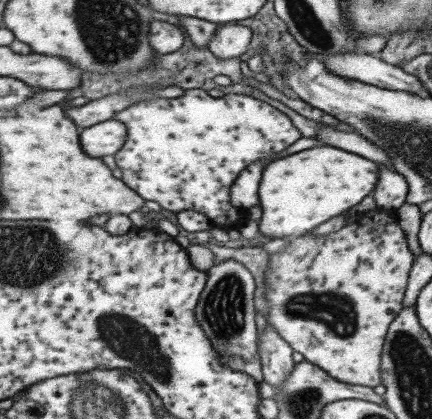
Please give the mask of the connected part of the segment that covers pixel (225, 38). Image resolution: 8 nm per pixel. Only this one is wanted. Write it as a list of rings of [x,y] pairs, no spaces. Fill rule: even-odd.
[[[226,22],[220,24],[212,32],[207,49],[217,58],[239,57],[241,53],[246,51],[250,35],[248,27],[234,24],[234,22]]]

